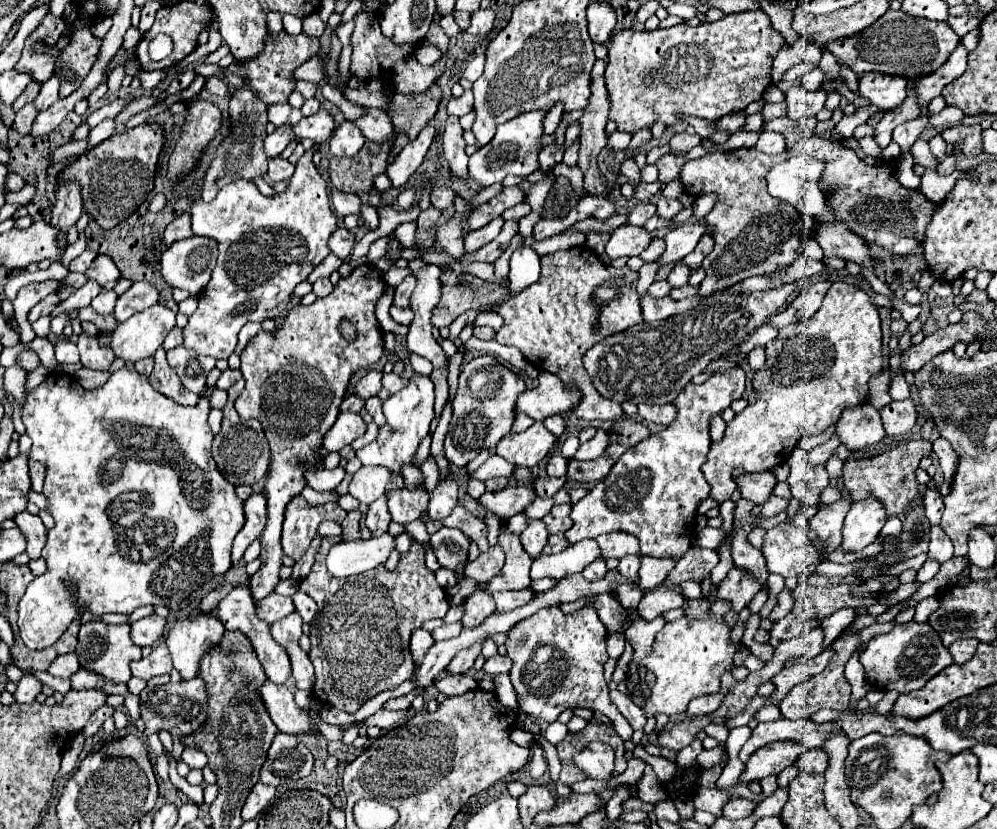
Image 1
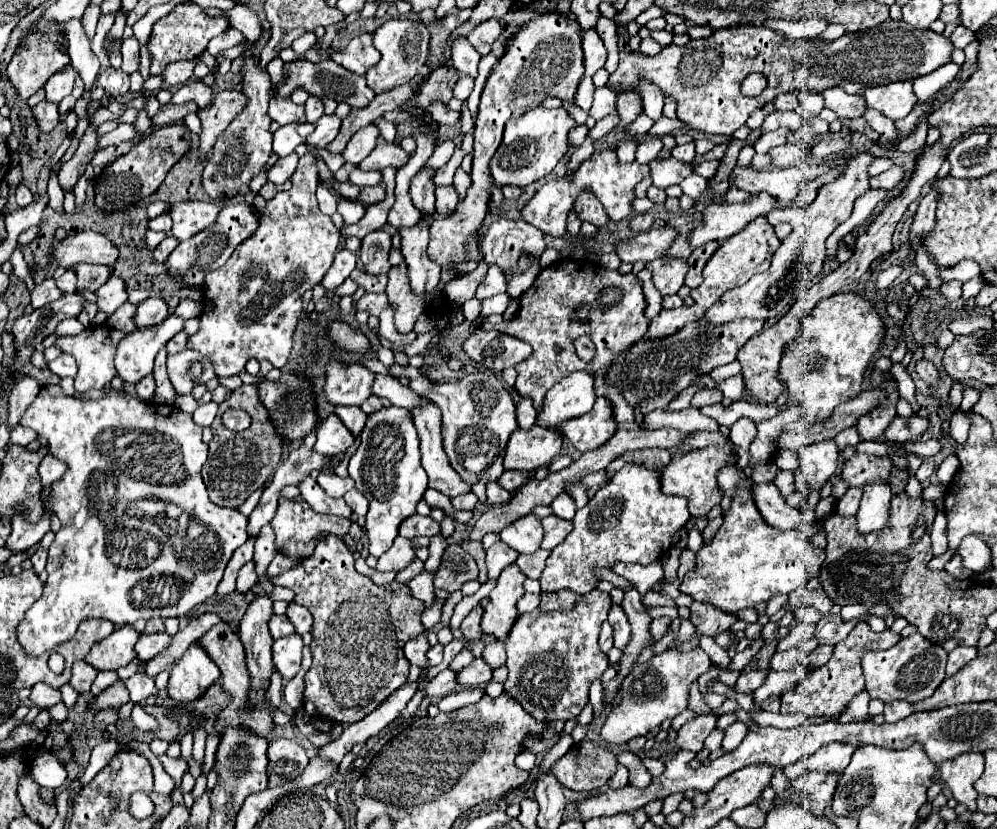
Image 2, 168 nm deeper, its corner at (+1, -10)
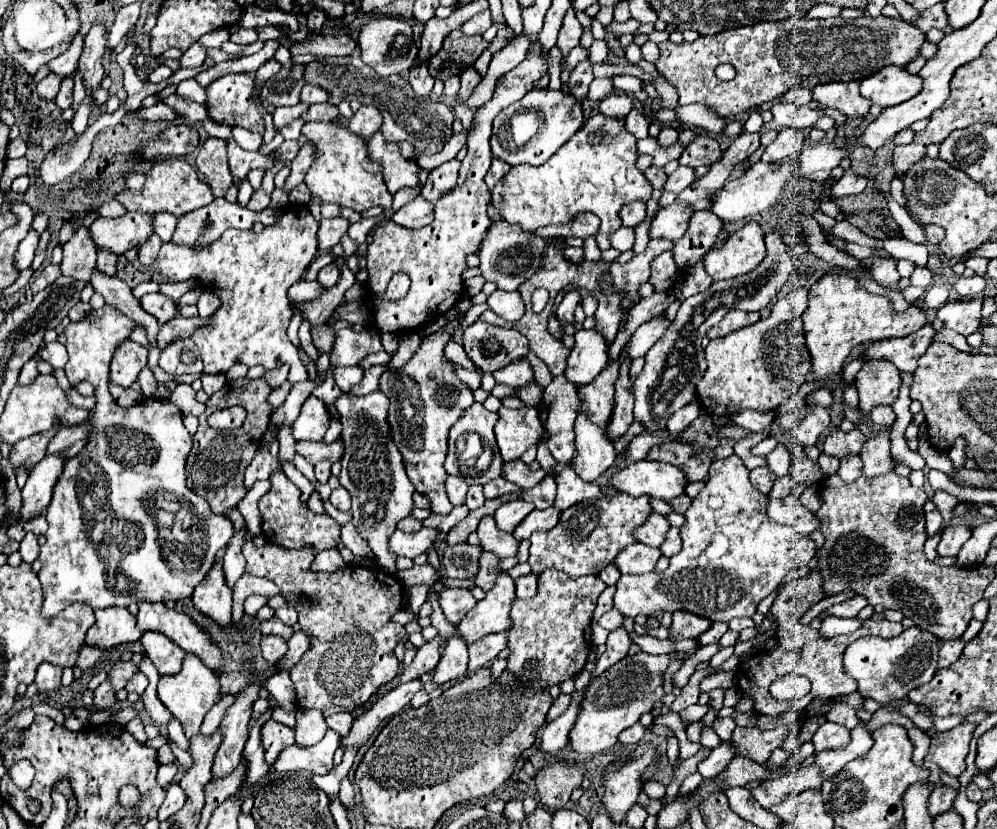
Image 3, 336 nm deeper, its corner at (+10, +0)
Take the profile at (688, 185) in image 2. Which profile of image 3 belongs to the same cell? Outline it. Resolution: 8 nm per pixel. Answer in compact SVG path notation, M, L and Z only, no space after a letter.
M697 135L685 147L683 155L679 157L679 165L687 165L687 167L713 165L713 161L717 161L717 157L721 157L719 143L713 137L709 137L709 135Z

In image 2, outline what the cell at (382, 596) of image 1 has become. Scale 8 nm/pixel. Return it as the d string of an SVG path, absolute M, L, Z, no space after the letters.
M330 535L324 541L320 541L314 553L308 559L304 559L302 565L270 579L274 585L290 587L296 593L294 603L304 605L314 617L314 639L310 645L314 661L304 677L304 711L308 715L324 717L334 723L356 723L408 681L410 663L404 657L404 643L418 637L424 631L420 621L424 603L412 595L406 583L392 581L386 587L378 587L370 577L360 575L354 569L352 551L346 547L344 539L336 535Z

